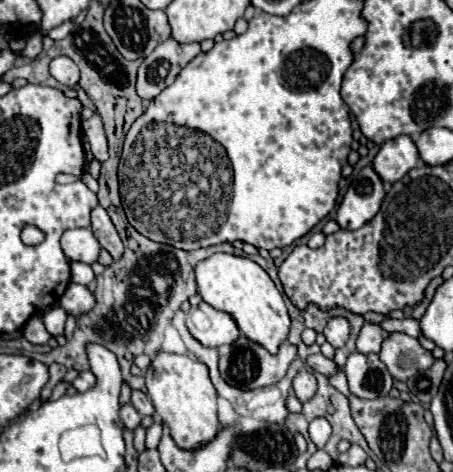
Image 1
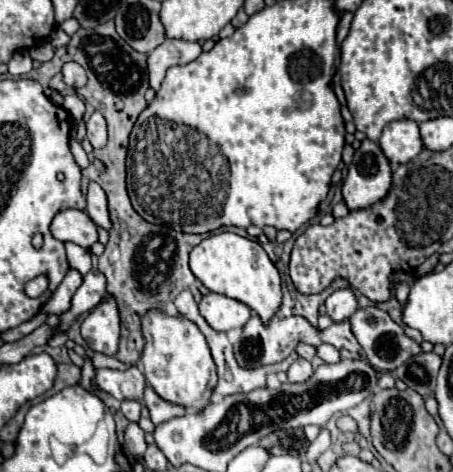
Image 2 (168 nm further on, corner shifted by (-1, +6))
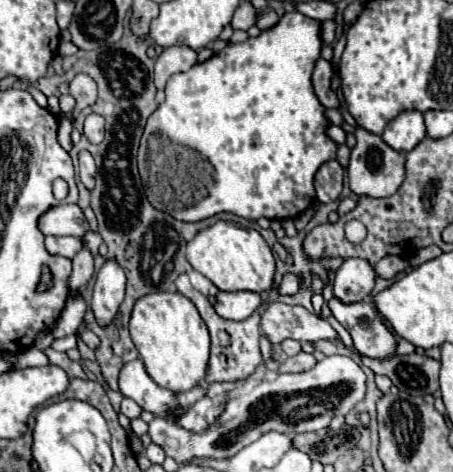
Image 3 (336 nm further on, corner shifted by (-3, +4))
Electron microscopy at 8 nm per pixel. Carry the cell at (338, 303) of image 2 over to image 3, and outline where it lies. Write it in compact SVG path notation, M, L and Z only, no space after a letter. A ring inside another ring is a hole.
M344 260L332 282L334 296L344 304L362 302L372 292L374 278L374 268L366 260Z

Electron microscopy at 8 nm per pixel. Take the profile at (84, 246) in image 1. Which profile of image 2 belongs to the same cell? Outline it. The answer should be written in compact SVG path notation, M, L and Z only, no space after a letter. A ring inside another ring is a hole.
M60 210L52 224L50 232L60 242L74 242L82 248L90 248L98 240L96 224L84 210Z

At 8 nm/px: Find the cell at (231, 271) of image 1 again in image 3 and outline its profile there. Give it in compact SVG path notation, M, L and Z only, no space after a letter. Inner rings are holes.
M216 222L214 226L196 234L194 240L188 242L186 258L194 270L204 274L218 290L224 292L268 292L274 284L276 264L272 250L264 242L264 238L256 230L246 230L234 222Z

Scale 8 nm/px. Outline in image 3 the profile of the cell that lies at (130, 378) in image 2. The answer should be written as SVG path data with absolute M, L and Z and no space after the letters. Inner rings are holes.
M132 360L122 366L118 386L126 398L132 398L142 410L148 410L160 418L166 418L172 410L188 408L188 404L194 404L206 394L202 386L196 386L184 394L174 394L160 388L146 374L142 360Z

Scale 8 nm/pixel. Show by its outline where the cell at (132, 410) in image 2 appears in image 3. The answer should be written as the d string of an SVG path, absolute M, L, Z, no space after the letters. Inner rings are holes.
M124 398L122 400L122 410L120 410L124 416L128 416L128 418L140 418L140 414L142 414L142 408L134 402L134 400L128 400L128 398Z

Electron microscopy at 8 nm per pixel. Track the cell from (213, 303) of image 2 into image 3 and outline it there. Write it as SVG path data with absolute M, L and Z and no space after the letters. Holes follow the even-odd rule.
M218 292L214 310L224 320L246 320L260 306L260 294L254 292Z

